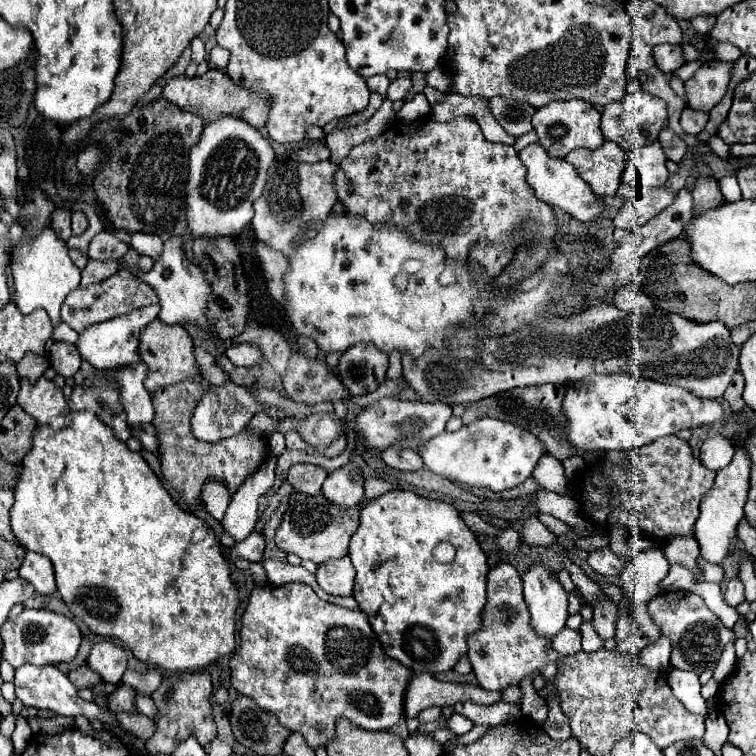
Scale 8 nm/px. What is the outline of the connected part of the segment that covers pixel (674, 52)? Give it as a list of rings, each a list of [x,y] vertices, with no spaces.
[[[656,45],[654,59],[656,59],[656,65],[660,67],[660,71],[664,71],[668,75],[672,71],[678,71],[686,63],[680,45]]]

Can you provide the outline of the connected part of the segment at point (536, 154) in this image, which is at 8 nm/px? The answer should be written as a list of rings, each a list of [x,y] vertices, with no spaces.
[[[540,143],[528,145],[526,149],[522,149],[522,151],[518,153],[518,157],[520,157],[522,163],[526,165],[526,169],[528,169],[526,181],[530,183],[530,187],[534,189],[534,195],[536,195],[540,201],[544,201],[544,203],[548,203],[548,205],[556,205],[556,207],[560,207],[564,213],[568,213],[568,215],[572,215],[574,219],[584,221],[584,223],[602,217],[602,213],[606,211],[606,205],[604,205],[602,197],[598,197],[598,195],[592,193],[590,185],[580,179],[580,175],[576,173],[576,169],[574,169],[570,163],[566,163],[564,159],[550,157],[550,155],[540,147]]]

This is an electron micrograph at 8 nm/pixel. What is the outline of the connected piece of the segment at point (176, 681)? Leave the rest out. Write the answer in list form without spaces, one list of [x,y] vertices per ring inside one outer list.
[[[186,671],[186,673],[170,673],[164,675],[162,685],[152,693],[152,701],[160,709],[160,719],[156,719],[156,733],[146,741],[146,749],[150,755],[166,753],[172,755],[176,745],[194,735],[200,745],[210,743],[216,737],[216,723],[210,715],[210,697],[212,697],[212,679],[208,671]]]

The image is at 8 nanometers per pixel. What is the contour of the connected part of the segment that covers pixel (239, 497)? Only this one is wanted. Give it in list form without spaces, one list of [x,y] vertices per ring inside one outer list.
[[[268,455],[268,463],[256,471],[244,487],[232,497],[220,525],[222,531],[234,537],[236,541],[246,539],[258,521],[258,499],[274,485],[274,467],[276,467],[276,455]]]

